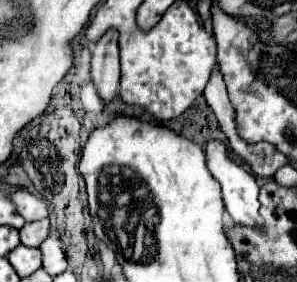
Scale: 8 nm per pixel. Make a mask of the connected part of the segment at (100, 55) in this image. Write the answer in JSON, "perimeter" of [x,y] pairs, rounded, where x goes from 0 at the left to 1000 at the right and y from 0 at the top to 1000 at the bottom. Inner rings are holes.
{"perimeter":[[[360,110],[306,188],[306,287],[347,365],[394,344],[401,323],[401,174],[394,110]]]}

